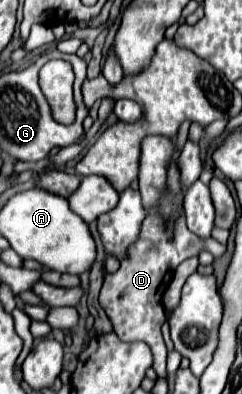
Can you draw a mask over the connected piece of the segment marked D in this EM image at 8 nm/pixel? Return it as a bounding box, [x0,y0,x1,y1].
[99,209,209,377]

